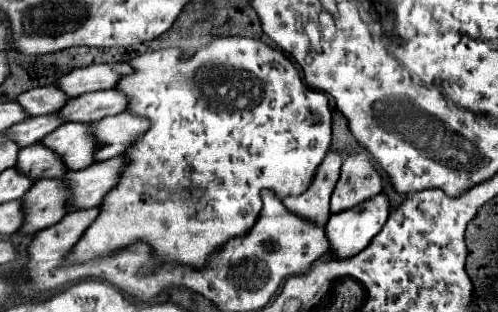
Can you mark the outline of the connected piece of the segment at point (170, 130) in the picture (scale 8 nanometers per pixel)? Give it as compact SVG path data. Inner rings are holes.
M213 37L211 43L197 49L195 55L189 59L181 59L179 49L159 49L159 51L147 51L143 55L137 55L137 57L129 59L127 63L133 67L133 75L125 75L125 79L121 79L121 83L115 89L121 91L129 99L127 113L147 117L151 121L151 127L149 127L149 133L141 135L141 139L133 147L129 147L129 151L125 151L125 159L129 161L129 165L125 167L117 187L113 187L113 191L109 191L105 201L99 203L97 219L87 227L87 231L81 235L83 239L77 241L77 245L67 253L63 263L83 263L83 261L103 259L103 257L115 255L117 251L121 251L137 241L143 241L151 247L151 251L155 255L155 267L175 261L175 263L191 267L191 269L203 269L207 265L209 257L215 255L215 251L221 251L221 247L229 239L247 235L247 231L255 225L255 221L261 213L261 207L263 207L263 203L261 203L263 189L271 189L279 199L283 199L287 195L301 195L311 185L313 175L331 145L329 99L325 93L311 89L301 81L299 71L289 61L289 57L285 57L285 53L281 49L269 47L269 45L265 45L257 39L249 39L249 37Z

